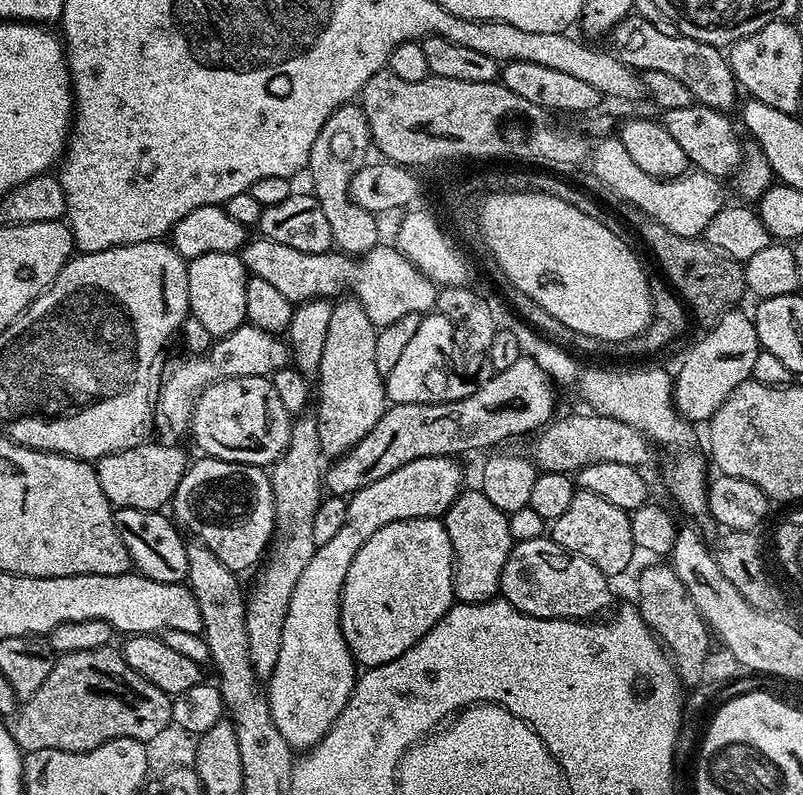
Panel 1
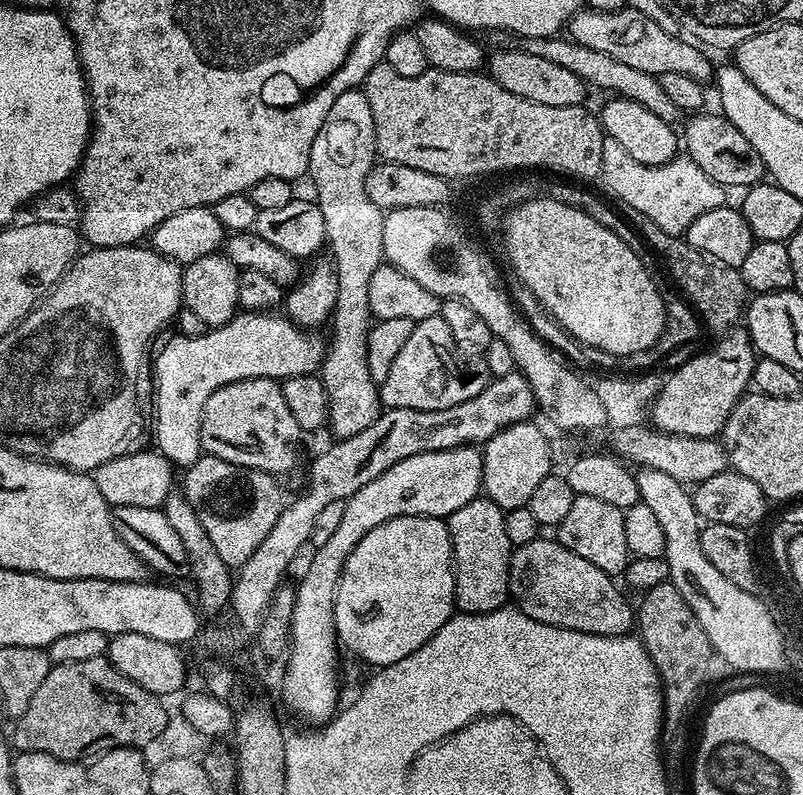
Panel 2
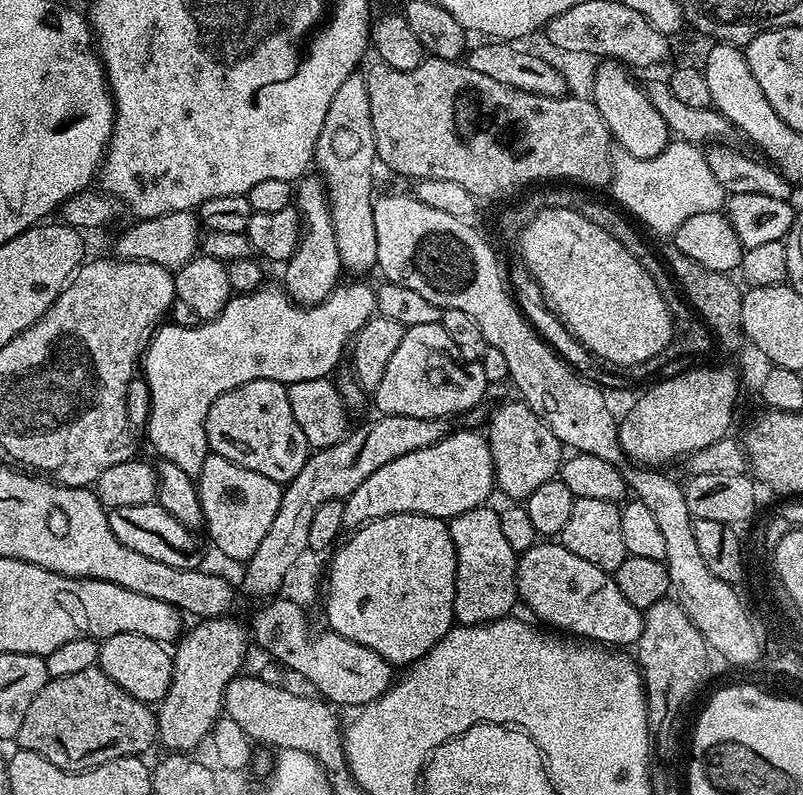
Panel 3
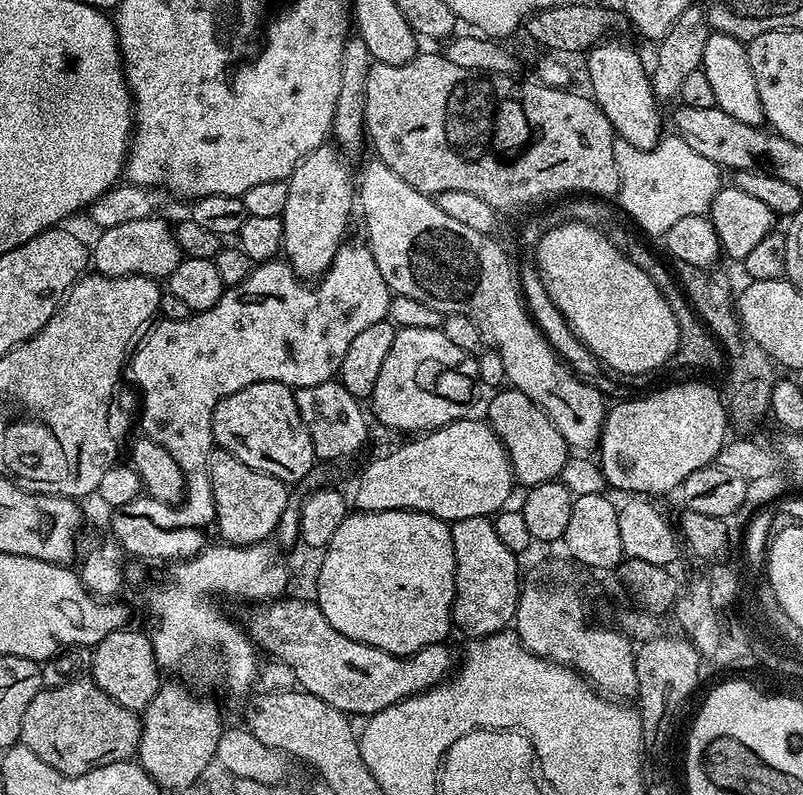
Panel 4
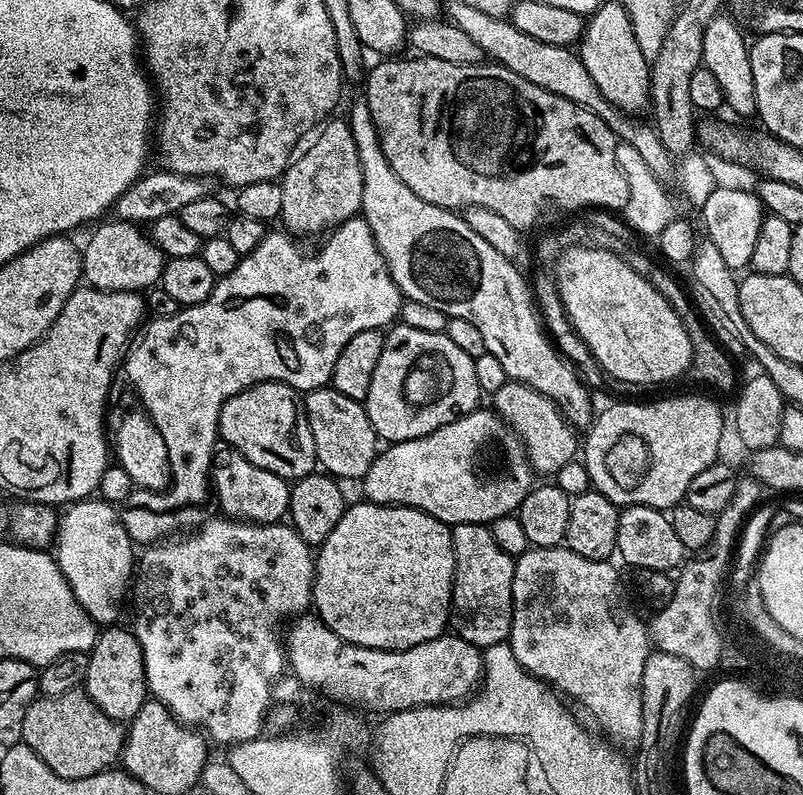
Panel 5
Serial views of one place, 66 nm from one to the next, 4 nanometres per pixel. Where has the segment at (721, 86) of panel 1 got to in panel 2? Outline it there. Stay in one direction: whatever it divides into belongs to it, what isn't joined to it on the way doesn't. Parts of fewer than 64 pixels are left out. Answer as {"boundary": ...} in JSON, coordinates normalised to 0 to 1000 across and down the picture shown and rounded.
{"boundary":[[[783,8],[763,15],[748,15],[745,10],[729,9],[709,23],[705,45],[717,55],[735,58],[735,63],[760,68],[760,73],[770,73],[770,78],[790,83],[790,88],[804,88],[804,93],[811,96],[838,91],[854,93],[854,98],[864,98],[873,103],[885,102],[889,96],[889,81],[882,77],[883,67],[875,59],[868,58],[861,49],[847,50],[846,44],[828,40],[803,18]]]}

